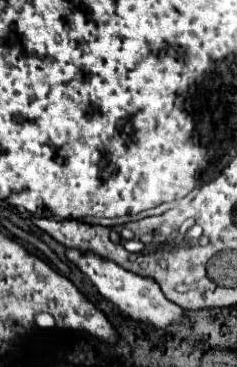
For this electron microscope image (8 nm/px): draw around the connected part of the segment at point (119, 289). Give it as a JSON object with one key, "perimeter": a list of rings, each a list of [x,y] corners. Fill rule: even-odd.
{"perimeter":[[[67,249],[67,257],[91,279],[91,283],[99,289],[99,293],[107,301],[111,301],[113,305],[117,305],[131,319],[151,323],[157,329],[167,329],[169,325],[175,325],[175,323],[183,323],[185,321],[185,311],[179,305],[175,305],[173,301],[169,301],[167,297],[163,297],[163,291],[159,289],[159,285],[153,279],[147,279],[147,277],[135,275],[131,271],[125,271],[117,263],[105,261],[105,259],[97,257],[97,255],[93,255],[93,253],[81,255],[75,249]]]}

